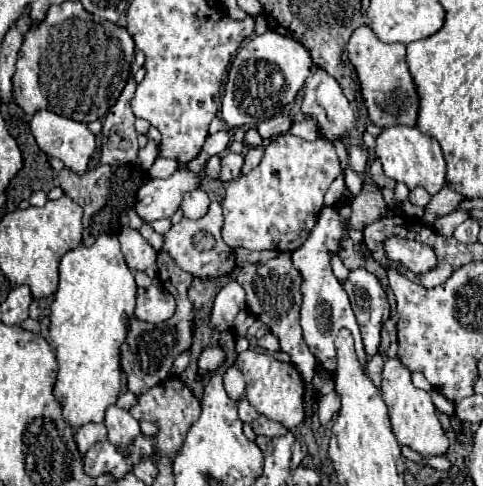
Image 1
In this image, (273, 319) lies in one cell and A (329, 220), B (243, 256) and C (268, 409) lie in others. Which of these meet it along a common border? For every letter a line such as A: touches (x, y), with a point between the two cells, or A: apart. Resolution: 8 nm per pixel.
A: touches (299, 310)
B: touches (260, 261)
C: touches (301, 375)

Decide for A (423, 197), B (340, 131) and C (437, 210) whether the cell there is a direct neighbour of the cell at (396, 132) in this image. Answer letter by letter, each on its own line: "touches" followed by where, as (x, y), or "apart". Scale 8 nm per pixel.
A: touches (424, 190)
B: apart
C: touches (439, 190)

